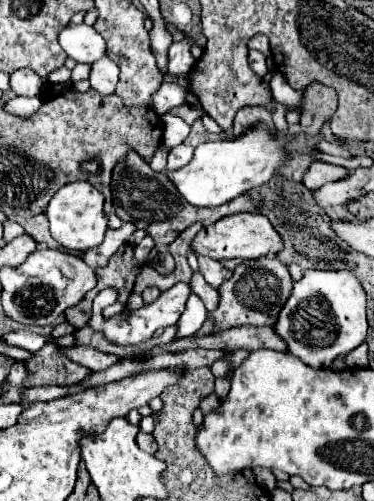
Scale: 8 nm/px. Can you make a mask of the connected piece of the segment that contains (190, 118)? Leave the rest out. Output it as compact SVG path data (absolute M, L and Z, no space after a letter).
M172 107L168 113L172 113L172 115L180 115L186 123L194 123L198 117L202 117L204 115L204 111L202 109L194 109L194 107Z

